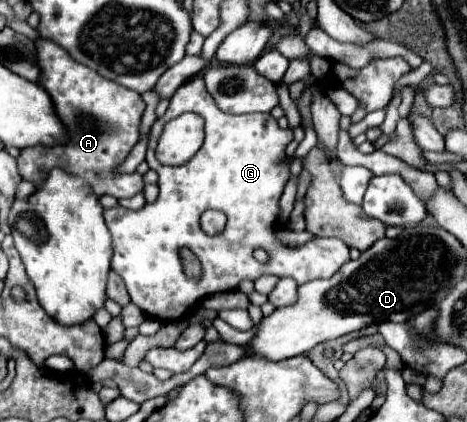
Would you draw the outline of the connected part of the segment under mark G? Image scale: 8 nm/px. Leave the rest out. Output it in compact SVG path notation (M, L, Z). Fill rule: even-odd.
M200 76L190 78L186 84L182 84L176 94L170 100L170 106L162 118L158 118L150 130L150 142L148 142L148 156L146 162L150 168L154 168L160 176L158 186L160 194L156 202L146 204L140 210L122 210L122 206L104 210L104 220L108 230L114 238L114 258L112 258L112 270L124 280L132 302L146 312L150 318L162 320L162 322L176 322L186 320L192 314L192 306L196 306L204 296L212 296L216 292L228 292L236 290L242 280L258 280L262 274L274 274L274 276L290 276L298 284L306 284L310 280L318 278L330 278L338 268L350 260L350 248L338 240L338 238L316 238L302 246L284 246L276 238L274 224L280 214L280 196L284 192L286 182L290 180L290 164L286 162L286 146L292 142L292 129L282 129L278 122L270 114L226 114L218 110L214 98L206 94L206 86ZM184 112L196 112L206 120L206 138L198 154L194 154L186 164L182 166L162 166L156 160L156 144L158 136L162 134L162 128L168 120L184 114ZM208 208L222 210L228 218L226 228L218 236L206 236L200 230L200 214ZM188 248L202 266L202 278L188 278L184 274L180 250ZM254 248L266 248L270 254L270 262L260 264L252 252Z

